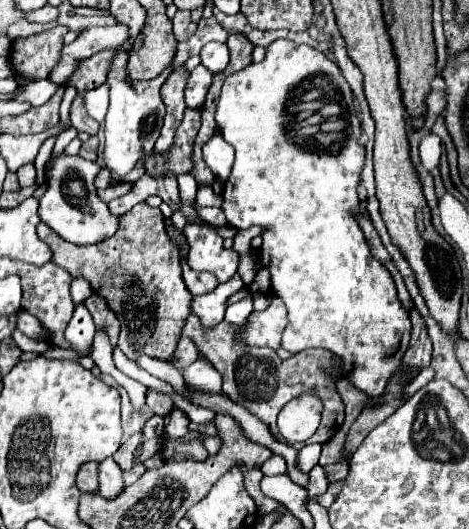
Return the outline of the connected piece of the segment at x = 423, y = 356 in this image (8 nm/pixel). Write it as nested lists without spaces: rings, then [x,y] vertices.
[[[416,307],[410,309],[410,321],[412,321],[412,339],[410,339],[410,347],[408,347],[406,355],[404,355],[404,365],[424,369],[424,367],[430,365],[432,341],[428,337],[426,323],[424,323],[424,319],[418,313]]]

